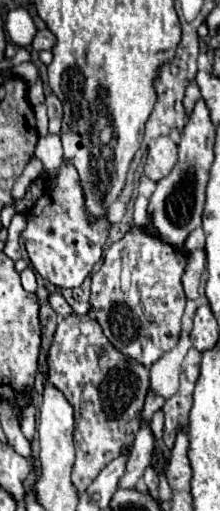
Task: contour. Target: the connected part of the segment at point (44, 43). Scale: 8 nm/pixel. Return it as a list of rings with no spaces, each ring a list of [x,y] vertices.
[[[49,29],[38,30],[37,32],[32,42],[32,49],[34,51],[42,51],[42,49],[50,51],[52,45],[54,45],[54,35],[50,33]]]

